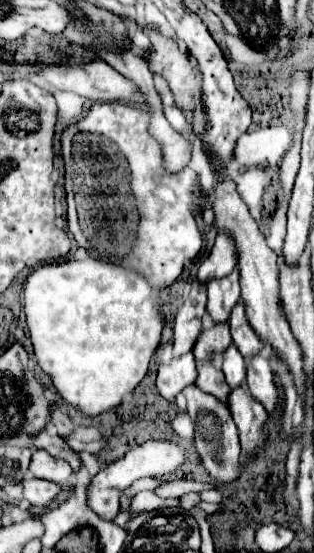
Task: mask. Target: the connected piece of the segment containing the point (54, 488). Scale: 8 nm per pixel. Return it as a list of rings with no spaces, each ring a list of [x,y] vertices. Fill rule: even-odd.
[[[25,479],[23,483],[23,497],[35,507],[47,507],[59,493],[59,485],[45,479]]]

